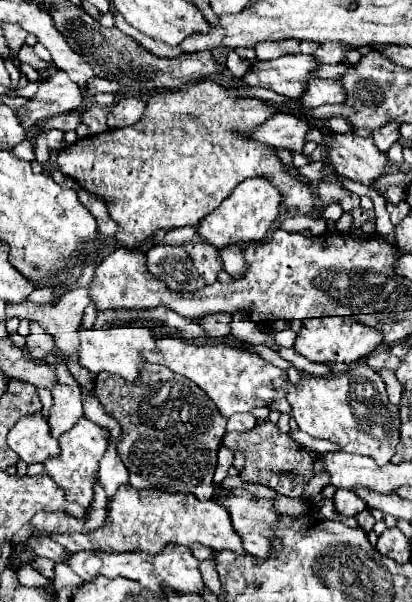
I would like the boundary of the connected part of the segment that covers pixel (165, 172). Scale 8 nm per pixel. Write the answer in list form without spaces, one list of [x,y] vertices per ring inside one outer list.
[[[202,79],[178,91],[162,91],[152,93],[146,99],[146,111],[142,121],[130,127],[108,129],[98,135],[88,135],[64,147],[60,151],[60,169],[64,175],[72,177],[80,187],[90,191],[92,195],[110,201],[110,219],[120,227],[116,231],[116,239],[122,247],[138,247],[150,237],[156,229],[174,229],[184,225],[198,225],[208,213],[212,213],[230,193],[232,189],[248,177],[266,177],[274,183],[286,207],[296,207],[302,213],[314,215],[318,213],[316,195],[304,183],[300,183],[290,171],[278,161],[274,155],[274,147],[264,147],[264,143],[254,143],[252,139],[232,135],[232,129],[248,129],[258,127],[264,119],[270,119],[278,109],[254,97],[236,97],[222,85],[212,79]]]

